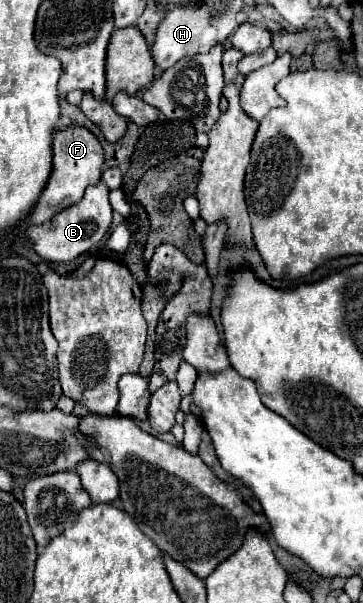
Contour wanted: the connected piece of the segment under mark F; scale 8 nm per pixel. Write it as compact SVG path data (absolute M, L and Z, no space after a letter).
M69 126L65 130L57 130L53 140L55 140L53 142L53 172L47 182L45 194L41 194L39 206L35 206L33 216L29 216L29 222L25 226L41 224L41 222L53 218L61 210L77 204L83 198L83 192L89 184L93 186L93 184L101 182L105 152L103 152L103 146L99 144L99 140L87 128Z

